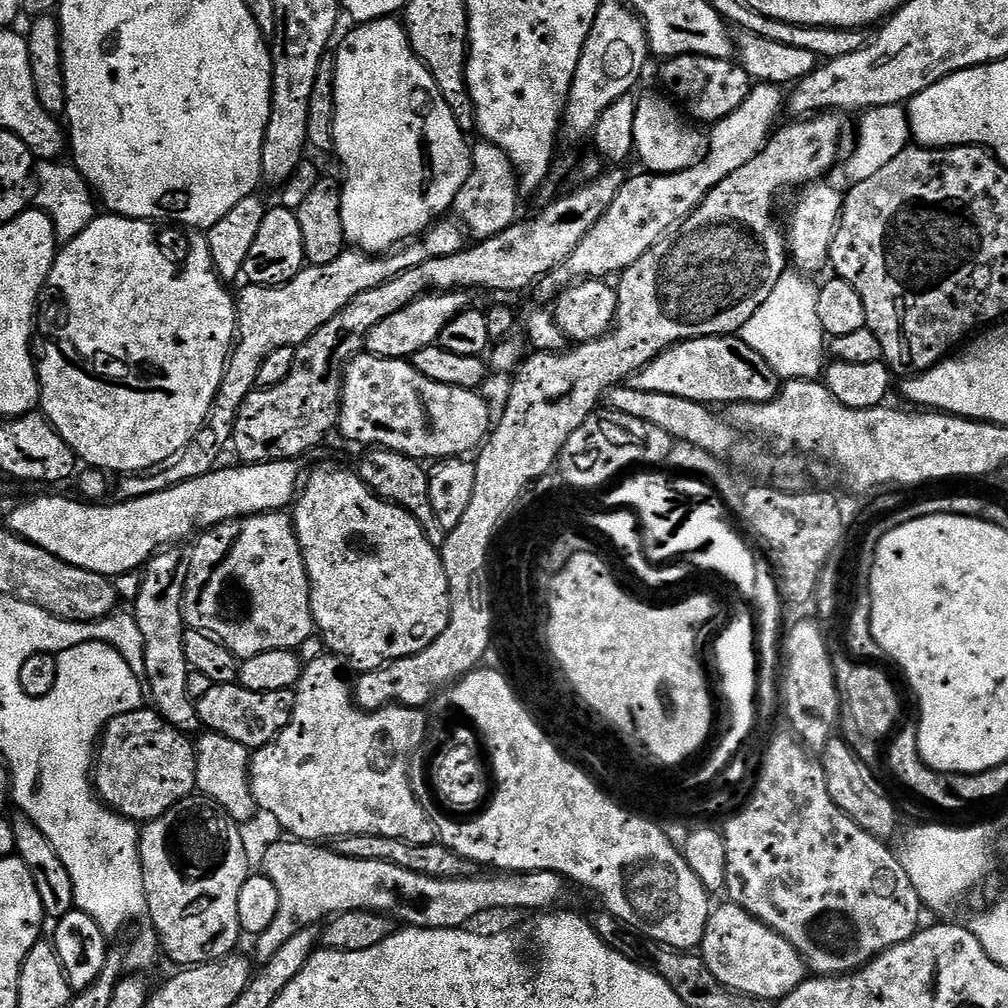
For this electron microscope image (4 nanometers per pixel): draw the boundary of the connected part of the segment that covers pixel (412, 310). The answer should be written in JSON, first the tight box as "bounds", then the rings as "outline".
{"bounds":[364,290,469,360],"outline":[[[464,290],[455,292],[434,292],[427,296],[420,296],[410,306],[398,310],[398,314],[390,314],[374,330],[368,332],[368,337],[364,339],[365,349],[371,356],[381,356],[391,360],[408,360],[418,350],[426,346],[437,343],[446,326],[446,322],[453,320],[460,312],[469,311],[468,304],[469,293]]]}

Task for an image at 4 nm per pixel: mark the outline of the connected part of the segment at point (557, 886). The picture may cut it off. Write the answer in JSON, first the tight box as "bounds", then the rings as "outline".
{"bounds":[255,838,570,962],"outline":[[[283,838],[277,844],[272,844],[264,852],[264,868],[262,875],[270,878],[278,889],[278,914],[270,930],[255,937],[257,961],[263,962],[274,958],[274,953],[282,947],[298,930],[311,928],[327,921],[342,912],[382,912],[391,914],[397,921],[412,928],[463,928],[471,925],[475,916],[483,912],[492,912],[495,908],[529,908],[532,914],[541,910],[552,910],[564,900],[564,895],[570,889],[569,881],[556,872],[521,872],[519,874],[492,874],[492,877],[477,874],[443,880],[430,878],[422,874],[414,874],[414,870],[402,870],[402,866],[394,866],[390,862],[358,862],[358,858],[342,858],[328,846],[316,842]]]}

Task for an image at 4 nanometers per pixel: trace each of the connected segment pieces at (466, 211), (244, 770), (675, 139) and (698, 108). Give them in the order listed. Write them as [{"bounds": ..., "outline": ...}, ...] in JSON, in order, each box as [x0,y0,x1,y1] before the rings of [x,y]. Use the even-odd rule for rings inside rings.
[{"bounds":[452,139,522,241],"outline":[[[481,139],[479,143],[471,145],[470,178],[462,182],[462,190],[458,190],[458,198],[452,203],[455,219],[463,225],[473,241],[494,238],[494,234],[502,234],[502,230],[517,223],[516,211],[519,210],[522,199],[516,168],[508,155],[486,139]]]},{"bounds":[194,731,258,826],"outline":[[[205,731],[194,740],[196,749],[196,787],[201,797],[210,798],[211,803],[221,808],[231,820],[247,826],[258,816],[256,799],[252,793],[250,779],[250,750],[234,738],[226,738],[217,732]]]},{"bounds":[634,95,708,174],"outline":[[[667,95],[640,96],[634,114],[634,152],[652,174],[681,172],[694,166],[708,150],[702,131]]]},{"bounds":[660,56,754,126],"outline":[[[674,56],[663,61],[660,68],[660,80],[664,83],[663,91],[693,121],[704,126],[711,126],[718,120],[725,120],[753,90],[754,81],[746,74],[739,63],[732,60],[719,60],[705,56]]]}]

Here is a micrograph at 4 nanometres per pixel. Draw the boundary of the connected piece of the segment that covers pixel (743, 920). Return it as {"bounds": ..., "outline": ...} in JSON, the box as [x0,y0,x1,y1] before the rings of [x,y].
{"bounds":[702,902,806,1002],"outline":[[[731,902],[709,911],[702,955],[706,966],[710,966],[710,974],[714,974],[722,986],[759,1000],[778,1002],[806,979],[806,965],[800,951],[790,946],[782,934]]]}

